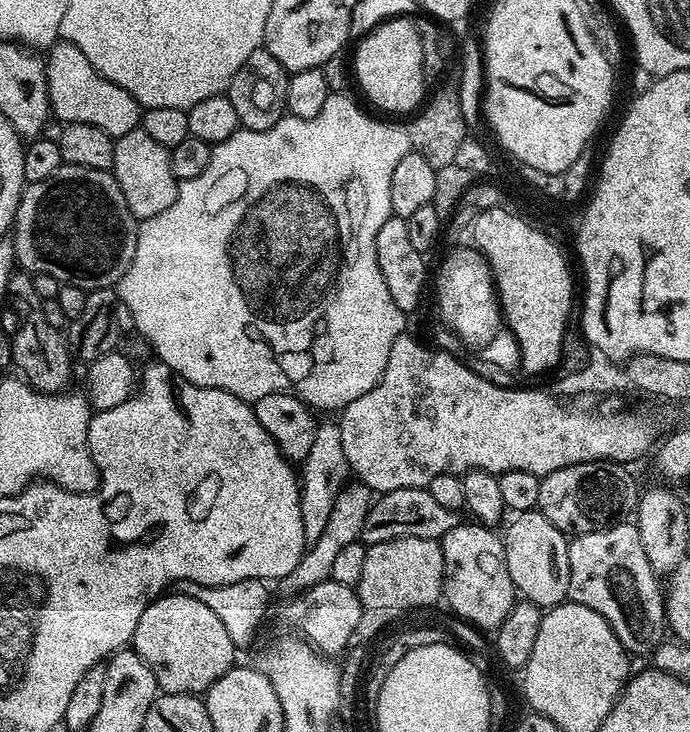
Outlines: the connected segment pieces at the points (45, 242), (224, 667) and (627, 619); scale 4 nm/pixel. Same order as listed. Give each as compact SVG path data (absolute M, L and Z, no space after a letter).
M63 163L58 170L54 170L54 174L50 174L50 178L28 184L20 195L20 205L16 207L14 221L16 263L29 274L50 274L65 284L84 289L87 293L96 288L112 288L119 285L122 274L126 274L134 258L138 242L137 227L138 222L134 214L130 214L130 206L126 206L122 186L118 186L111 171Z
M165 594L153 600L146 610L142 610L142 618L138 618L138 626L134 630L130 647L150 666L156 679L156 687L161 693L173 692L174 694L203 694L210 685L222 674L226 674L233 667L238 650L226 634L226 626L222 626L222 618L206 606L206 602L198 602L198 598L183 594Z
M621 522L613 528L599 528L568 541L570 586L568 600L590 606L614 630L624 651L647 657L666 636L664 592L658 573L650 566L635 523Z

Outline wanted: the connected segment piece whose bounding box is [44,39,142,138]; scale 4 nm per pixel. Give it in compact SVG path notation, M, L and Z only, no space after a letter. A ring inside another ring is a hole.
M58 39L46 54L44 69L48 79L48 107L60 124L98 126L98 130L113 138L130 134L130 130L141 127L142 109L139 102L122 90L122 86L98 74L98 70L90 66L90 58L86 58L78 46L69 40Z

